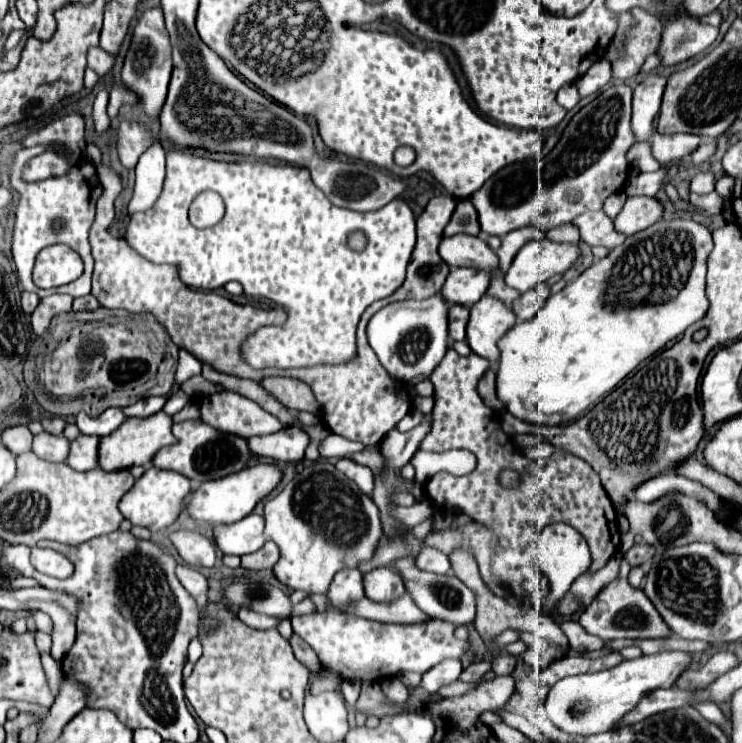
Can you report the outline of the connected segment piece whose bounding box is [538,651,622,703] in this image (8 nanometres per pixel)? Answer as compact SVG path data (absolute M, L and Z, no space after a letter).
M612 651L610 655L604 655L598 659L590 659L590 657L582 657L582 655L560 657L560 659L552 661L540 673L542 683L538 689L538 699L540 699L540 703L544 703L544 695L548 693L548 689L566 675L578 675L578 673L586 673L586 671L604 671L608 667L616 667L620 661L622 661L622 655L618 651Z

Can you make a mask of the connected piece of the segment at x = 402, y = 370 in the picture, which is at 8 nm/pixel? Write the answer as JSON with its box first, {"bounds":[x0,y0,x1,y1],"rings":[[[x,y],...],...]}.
{"bounds":[366,293,448,381],"rings":[[[436,293],[430,299],[408,305],[406,301],[388,303],[370,319],[366,329],[368,343],[392,377],[410,381],[436,369],[448,351],[448,307],[442,293]]]}

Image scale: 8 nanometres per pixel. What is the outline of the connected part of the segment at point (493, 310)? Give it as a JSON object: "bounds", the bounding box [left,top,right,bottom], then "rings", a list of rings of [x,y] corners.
{"bounds":[466,295,516,363],"rings":[[[484,295],[478,303],[470,307],[466,343],[476,355],[494,363],[500,357],[498,341],[514,325],[516,325],[516,315],[512,313],[512,309],[508,309],[502,301]]]}

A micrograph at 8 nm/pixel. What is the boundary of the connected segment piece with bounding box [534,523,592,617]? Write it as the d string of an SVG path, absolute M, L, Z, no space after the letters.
M552 523L546 525L536 541L536 563L538 567L546 573L548 581L550 581L550 593L546 595L546 599L542 599L542 615L552 617L558 603L562 601L562 597L568 593L570 585L586 571L590 571L592 565L592 557L586 545L586 539L570 525L566 523Z

